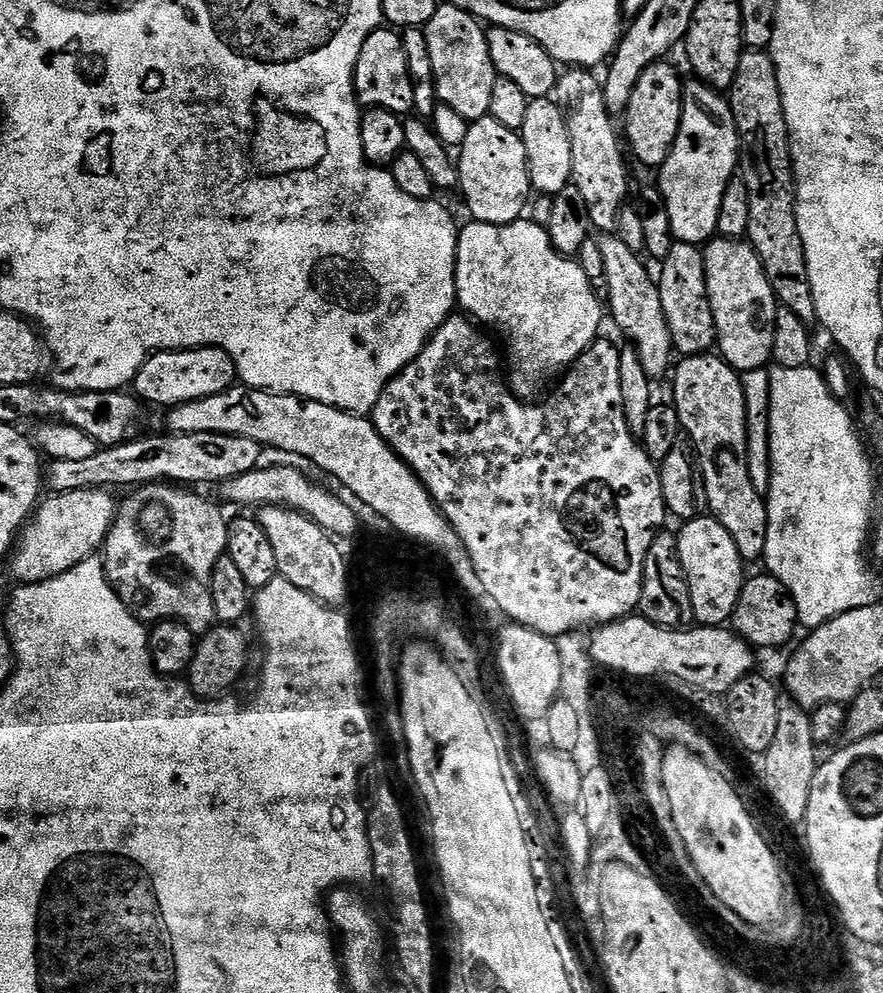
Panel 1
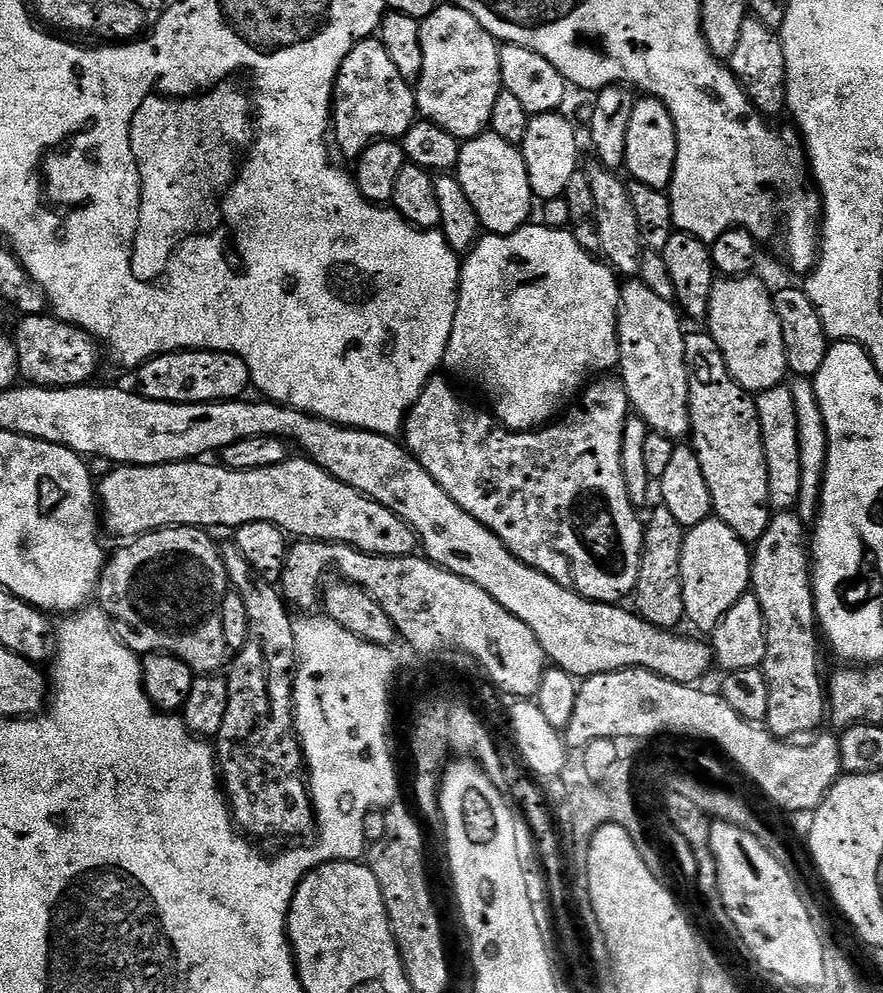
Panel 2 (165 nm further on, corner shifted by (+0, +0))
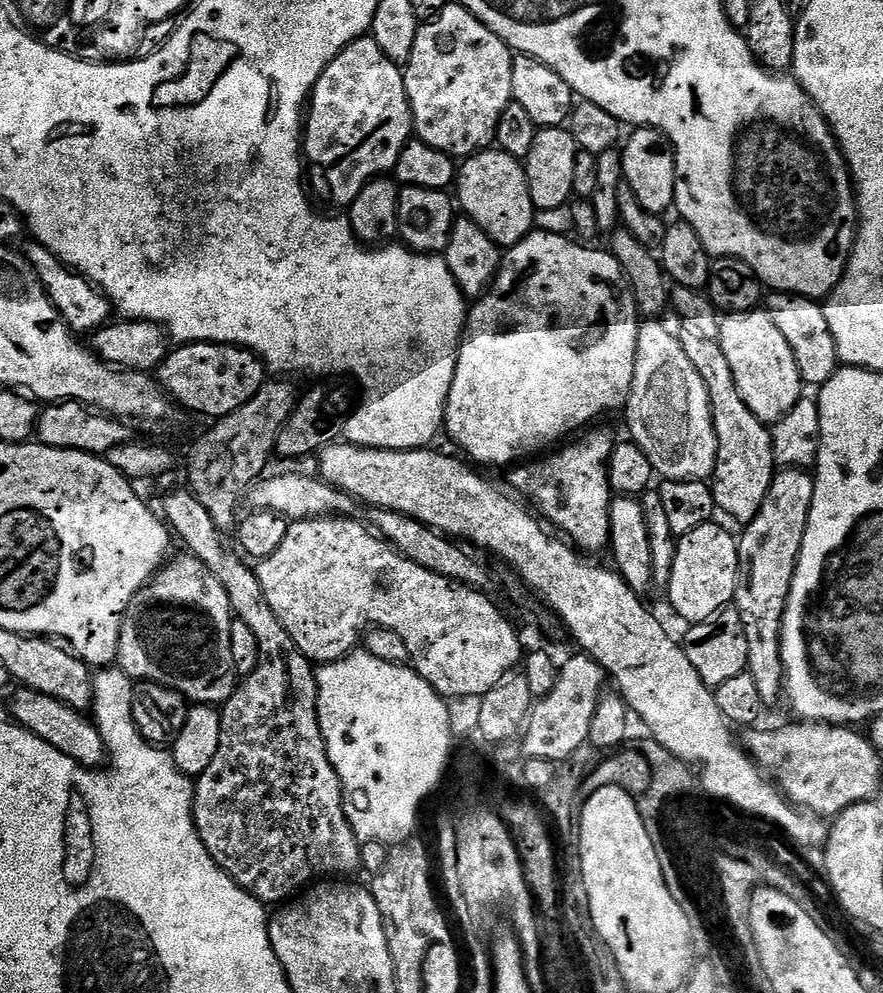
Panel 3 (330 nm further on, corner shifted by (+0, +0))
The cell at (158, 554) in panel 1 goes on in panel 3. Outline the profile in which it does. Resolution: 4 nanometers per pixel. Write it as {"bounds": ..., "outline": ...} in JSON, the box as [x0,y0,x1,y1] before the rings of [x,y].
{"bounds":[115,554,238,706],"outline":[[[187,554],[181,556],[173,555],[171,559],[165,563],[164,567],[148,581],[148,585],[140,591],[139,594],[130,602],[130,606],[124,612],[124,621],[120,627],[120,637],[118,638],[118,650],[116,651],[115,663],[120,671],[127,674],[128,679],[133,682],[143,682],[149,680],[155,684],[166,686],[170,690],[174,690],[178,694],[182,694],[184,699],[192,704],[211,704],[213,706],[222,706],[236,692],[238,677],[234,670],[234,657],[230,651],[230,626],[234,619],[232,603],[226,594],[226,590],[222,586],[222,582],[218,582],[218,578],[214,574],[210,574],[210,570],[202,562],[198,562],[198,558]]]}

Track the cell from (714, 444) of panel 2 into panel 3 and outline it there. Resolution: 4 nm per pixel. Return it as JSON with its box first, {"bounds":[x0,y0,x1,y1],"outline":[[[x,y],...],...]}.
{"bounds":[680,331,778,526],"outline":[[[685,331],[680,336],[682,350],[686,350],[686,358],[698,370],[702,382],[706,386],[706,394],[710,398],[710,410],[714,422],[714,434],[718,442],[718,454],[716,455],[716,468],[710,477],[712,493],[716,499],[716,507],[721,513],[725,512],[732,520],[737,520],[740,526],[750,523],[762,510],[762,502],[766,502],[766,490],[770,490],[770,482],[778,471],[778,465],[772,449],[772,433],[769,425],[763,424],[757,416],[742,402],[742,394],[738,394],[738,386],[734,382],[734,373],[730,370],[730,362],[726,354],[722,354],[722,346],[719,340],[710,338],[698,338],[693,332]]]}

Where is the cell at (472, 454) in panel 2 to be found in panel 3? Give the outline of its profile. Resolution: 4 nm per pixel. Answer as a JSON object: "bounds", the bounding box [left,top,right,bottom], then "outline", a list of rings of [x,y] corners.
{"bounds":[508,432,614,554],"outline":[[[587,432],[576,438],[581,440],[573,439],[568,442],[573,444],[565,443],[556,450],[561,452],[553,451],[548,454],[553,456],[545,455],[513,467],[509,471],[513,472],[509,474],[508,480],[517,488],[515,491],[553,529],[561,528],[556,530],[563,533],[581,553],[592,554],[588,552],[600,552],[603,548],[605,551],[610,544],[610,506],[614,491],[608,478],[608,463],[612,456],[614,439],[608,432]]]}

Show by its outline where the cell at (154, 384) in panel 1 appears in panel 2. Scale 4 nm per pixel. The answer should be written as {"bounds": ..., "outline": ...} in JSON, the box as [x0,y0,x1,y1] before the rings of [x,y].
{"bounds":[135,352,250,404],"outline":[[[168,352],[141,364],[135,376],[140,383],[140,395],[167,404],[215,404],[217,400],[238,400],[250,388],[246,362],[229,352]]]}

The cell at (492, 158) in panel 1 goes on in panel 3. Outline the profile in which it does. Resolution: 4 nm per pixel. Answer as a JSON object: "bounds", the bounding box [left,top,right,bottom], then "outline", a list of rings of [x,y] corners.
{"bounds":[458,150,534,249],"outline":[[[499,150],[477,152],[458,168],[458,204],[463,215],[478,225],[501,249],[514,247],[534,228],[534,209],[525,165]]]}

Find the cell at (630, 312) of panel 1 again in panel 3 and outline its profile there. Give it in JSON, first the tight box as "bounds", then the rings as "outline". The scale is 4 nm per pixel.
{"bounds":[628,318,718,481],"outline":[[[648,318],[638,330],[638,350],[634,366],[632,393],[628,396],[628,428],[632,431],[630,440],[636,444],[649,459],[653,473],[664,480],[703,480],[707,481],[716,468],[718,442],[714,434],[714,422],[710,410],[710,398],[706,386],[694,370],[686,350],[682,350],[680,336],[672,333],[660,318]]]}

